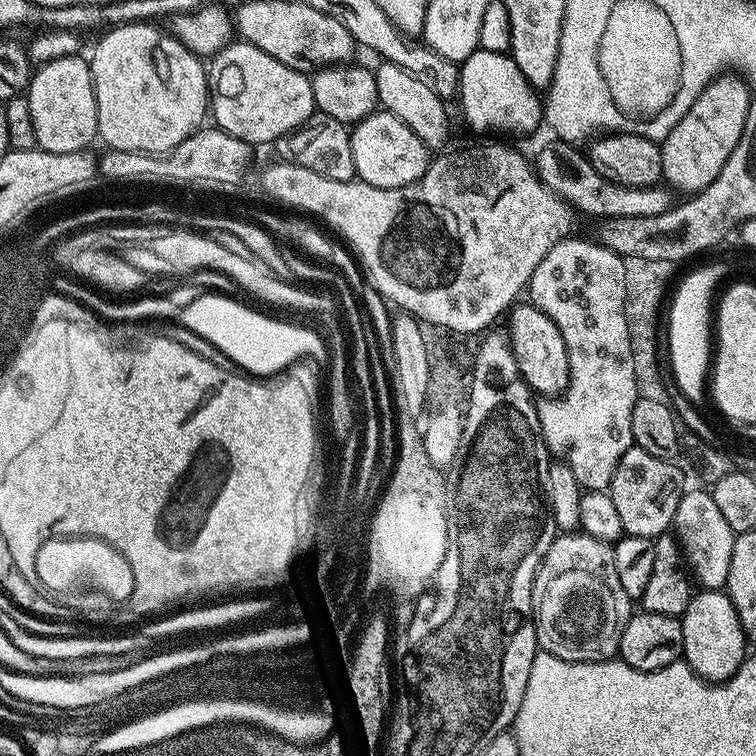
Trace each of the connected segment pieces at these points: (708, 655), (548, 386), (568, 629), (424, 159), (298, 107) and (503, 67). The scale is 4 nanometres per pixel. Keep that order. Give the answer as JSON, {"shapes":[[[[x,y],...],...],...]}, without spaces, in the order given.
{"shapes":[[[[700,590],[692,597],[680,620],[684,651],[682,659],[693,672],[709,682],[727,682],[746,659],[746,637],[732,599],[724,590]]],[[[531,302],[519,303],[511,316],[510,347],[512,355],[516,358],[517,373],[522,375],[533,393],[541,392],[539,395],[544,398],[559,397],[568,389],[568,359],[566,358],[566,346],[562,342],[562,334],[558,326],[554,326],[552,319]]],[[[582,530],[565,531],[556,536],[549,548],[543,549],[536,576],[532,579],[532,615],[536,618],[539,651],[571,660],[573,664],[611,660],[619,653],[622,630],[634,614],[634,604],[626,590],[622,590],[622,582],[618,582],[612,549],[609,541],[587,536]]],[[[377,110],[369,113],[351,129],[352,154],[359,179],[375,188],[397,188],[406,186],[418,178],[428,168],[430,149],[410,126],[406,126],[397,116]]],[[[229,43],[227,48],[211,57],[206,75],[210,116],[216,119],[213,120],[215,127],[253,146],[287,137],[305,124],[316,108],[311,79],[253,44]]],[[[477,48],[458,70],[458,97],[467,124],[476,132],[500,130],[527,134],[536,130],[542,121],[542,104],[534,96],[528,79],[519,70],[516,60],[503,52]]]]}

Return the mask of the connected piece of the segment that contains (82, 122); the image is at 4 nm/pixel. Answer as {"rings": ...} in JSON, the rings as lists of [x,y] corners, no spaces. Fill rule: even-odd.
{"rings":[[[77,54],[39,65],[26,89],[30,118],[34,118],[34,134],[41,152],[82,152],[92,139],[97,139],[96,89],[92,86],[89,61],[82,57]]]}

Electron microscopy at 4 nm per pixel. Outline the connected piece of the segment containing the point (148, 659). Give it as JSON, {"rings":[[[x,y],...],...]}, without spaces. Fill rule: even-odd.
{"rings":[[[183,646],[177,652],[160,652],[157,656],[145,655],[144,660],[122,670],[110,673],[94,673],[85,676],[27,676],[25,674],[10,674],[6,682],[8,692],[17,696],[20,702],[29,704],[39,702],[41,706],[58,706],[66,710],[78,710],[78,706],[94,706],[107,700],[115,701],[116,696],[128,692],[138,684],[143,685],[151,675],[164,678],[166,670],[178,670],[179,665],[188,664],[188,660],[200,660],[200,652],[192,651],[190,646]]]}

